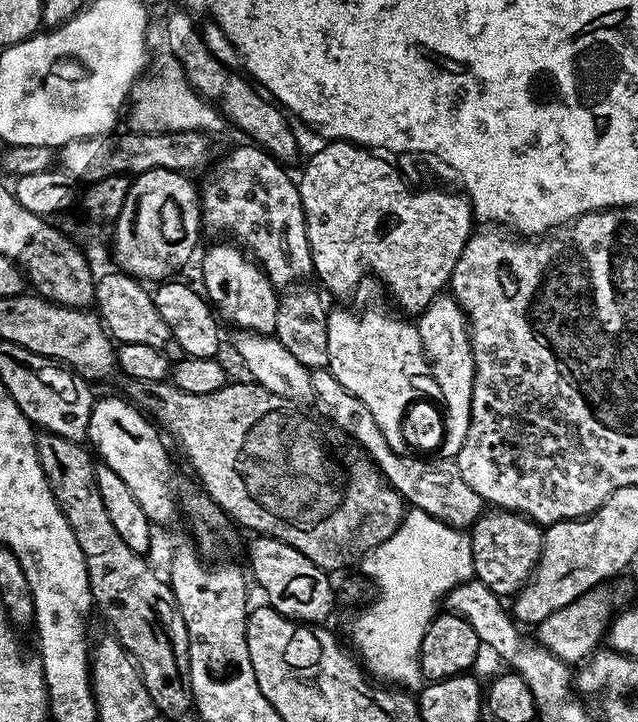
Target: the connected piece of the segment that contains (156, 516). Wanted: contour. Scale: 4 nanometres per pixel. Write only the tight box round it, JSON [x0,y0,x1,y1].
[87,396,176,525]

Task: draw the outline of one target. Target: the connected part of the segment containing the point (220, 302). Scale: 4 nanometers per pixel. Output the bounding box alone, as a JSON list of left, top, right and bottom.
[203,242,280,334]

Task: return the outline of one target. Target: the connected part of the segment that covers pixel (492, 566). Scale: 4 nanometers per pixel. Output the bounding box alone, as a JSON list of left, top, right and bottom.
[470,510,544,598]

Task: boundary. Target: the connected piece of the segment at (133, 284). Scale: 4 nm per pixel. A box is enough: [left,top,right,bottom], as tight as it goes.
[94,271,174,350]

